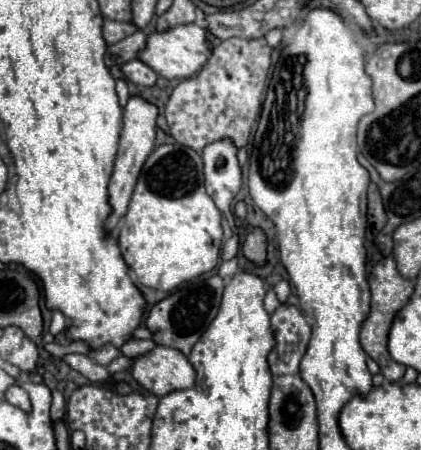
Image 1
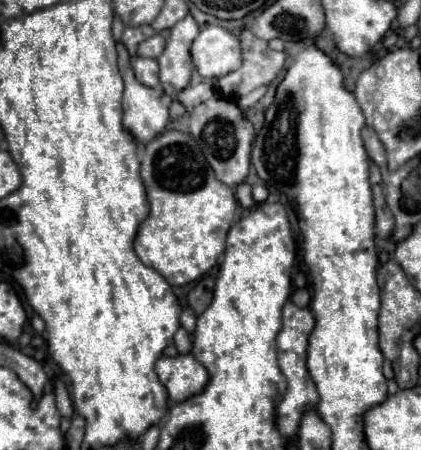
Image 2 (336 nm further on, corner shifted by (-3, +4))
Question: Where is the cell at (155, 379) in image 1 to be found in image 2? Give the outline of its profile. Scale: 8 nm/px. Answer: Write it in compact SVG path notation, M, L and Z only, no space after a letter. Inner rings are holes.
M180 355L174 359L162 357L156 361L156 373L174 403L202 393L208 383L208 371L192 355Z

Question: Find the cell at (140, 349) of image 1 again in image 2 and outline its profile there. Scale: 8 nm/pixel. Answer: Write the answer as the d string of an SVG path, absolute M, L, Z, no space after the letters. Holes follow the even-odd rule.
M180 327L174 335L174 345L180 354L186 354L191 351L192 342L189 333Z

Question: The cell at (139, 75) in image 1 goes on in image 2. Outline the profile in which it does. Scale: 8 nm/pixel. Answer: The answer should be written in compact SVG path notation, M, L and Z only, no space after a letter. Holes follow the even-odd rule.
M136 57L136 59L132 61L132 67L134 67L134 73L136 73L136 79L138 79L142 85L158 87L158 61L156 61L156 59Z

